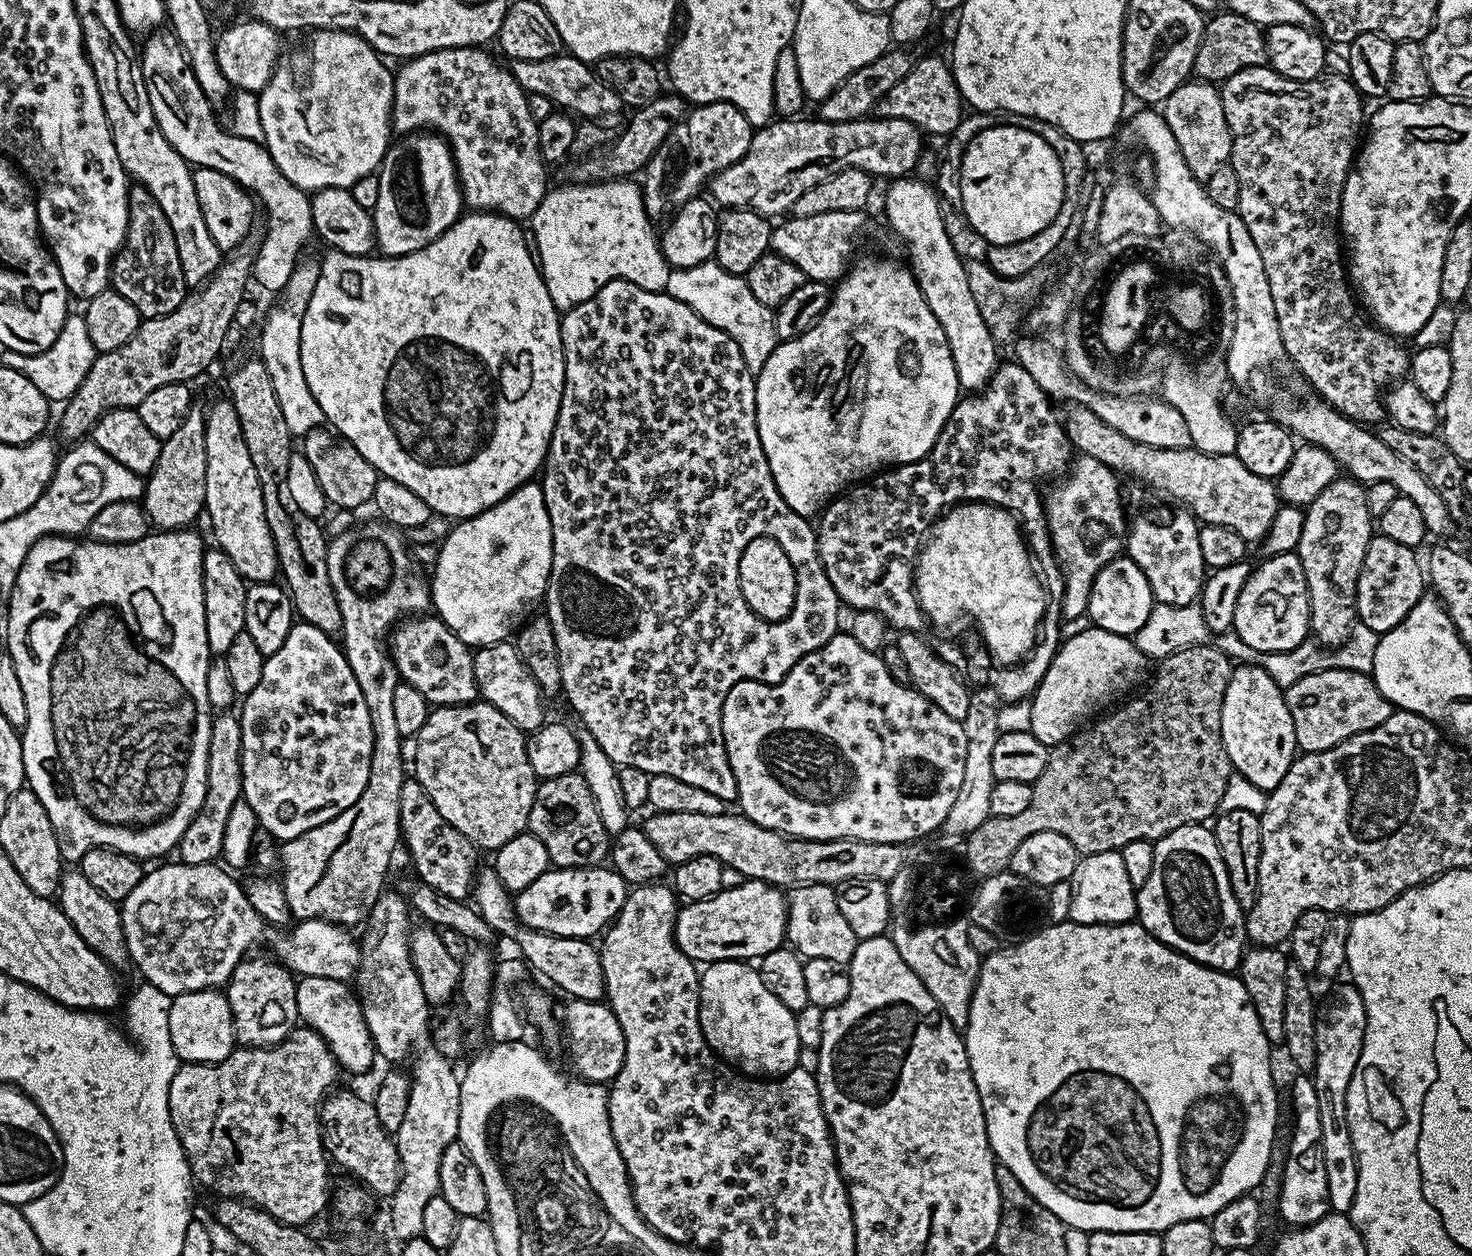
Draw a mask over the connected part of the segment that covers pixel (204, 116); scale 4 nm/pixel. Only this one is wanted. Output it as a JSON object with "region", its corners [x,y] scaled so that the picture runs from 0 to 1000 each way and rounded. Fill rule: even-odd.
{"region":[[[106,24],[100,32],[101,36],[94,39],[94,47],[96,53],[96,62],[99,65],[99,75],[102,75],[102,88],[105,88],[105,94],[113,113],[115,113],[115,116],[118,116],[118,119],[121,119],[122,125],[128,131],[148,135],[154,139],[154,142],[159,142],[162,148],[171,154],[178,166],[179,162],[182,168],[179,175],[182,186],[179,192],[176,192],[174,205],[171,209],[171,222],[182,232],[192,233],[198,225],[204,199],[213,188],[212,156],[206,150],[200,148],[200,145],[189,135],[186,126],[183,126],[177,112],[164,111],[147,96],[144,90],[145,80],[141,80],[137,68],[135,68],[135,62],[132,62],[132,56],[128,53],[128,45],[119,25]]]}

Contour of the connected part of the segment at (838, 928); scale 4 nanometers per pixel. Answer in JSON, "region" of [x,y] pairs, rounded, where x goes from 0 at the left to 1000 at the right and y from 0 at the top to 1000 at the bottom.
{"region":[[[543,704],[534,713],[535,718],[535,740],[534,748],[546,763],[564,763],[564,766],[575,768],[583,751],[580,740],[569,725],[568,709],[565,704]]]}

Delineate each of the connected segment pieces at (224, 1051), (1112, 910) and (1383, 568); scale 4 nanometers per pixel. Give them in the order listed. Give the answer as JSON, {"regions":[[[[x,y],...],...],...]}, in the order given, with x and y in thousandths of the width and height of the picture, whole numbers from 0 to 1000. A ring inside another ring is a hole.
{"regions":[[[[141,787],[134,790],[127,790],[123,793],[118,793],[114,810],[115,811],[115,830],[118,830],[118,836],[122,840],[123,845],[129,847],[147,847],[153,844],[159,836],[160,831],[159,814],[156,807],[156,798],[151,789]]],[[[747,678],[740,682],[734,681],[731,686],[728,697],[728,717],[726,732],[731,736],[766,736],[772,732],[772,707],[765,696],[765,689],[762,687],[762,680]]],[[[937,425],[933,426],[931,435],[928,435],[928,444],[923,457],[921,489],[923,496],[927,497],[937,505],[944,502],[961,486],[965,475],[969,471],[969,455],[966,446],[960,437],[952,435]]]]}

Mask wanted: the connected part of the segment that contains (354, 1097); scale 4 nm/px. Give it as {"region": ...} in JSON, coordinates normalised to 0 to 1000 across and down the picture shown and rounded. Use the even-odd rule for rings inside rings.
{"region":[[[231,869],[224,869],[217,880],[217,904],[220,905],[220,916],[228,929],[229,927],[234,930],[253,953],[265,954],[272,940],[272,923],[267,902],[257,893],[257,886],[249,872]]]}

